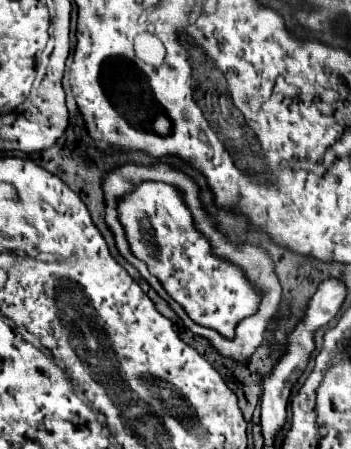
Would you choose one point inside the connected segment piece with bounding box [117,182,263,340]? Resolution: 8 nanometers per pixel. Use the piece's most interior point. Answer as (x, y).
(215, 293)

